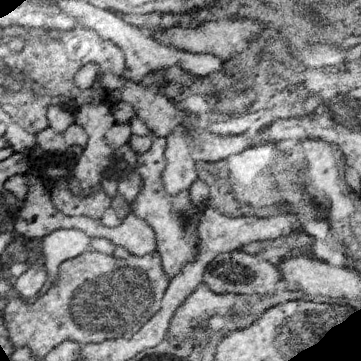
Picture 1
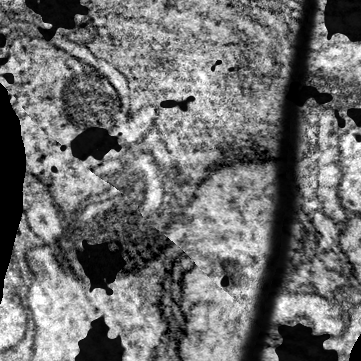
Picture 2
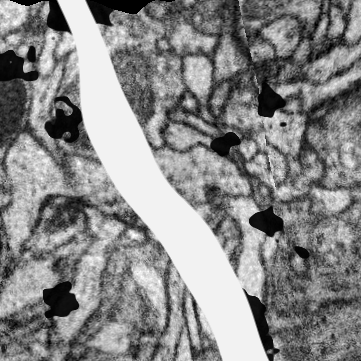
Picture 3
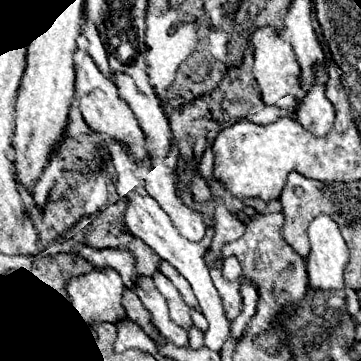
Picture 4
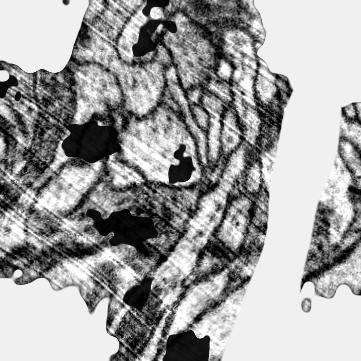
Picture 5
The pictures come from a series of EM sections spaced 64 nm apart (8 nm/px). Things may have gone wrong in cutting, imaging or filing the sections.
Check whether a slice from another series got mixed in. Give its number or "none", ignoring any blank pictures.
2

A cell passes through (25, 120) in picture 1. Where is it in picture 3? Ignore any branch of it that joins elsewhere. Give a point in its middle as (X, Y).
(333, 127)

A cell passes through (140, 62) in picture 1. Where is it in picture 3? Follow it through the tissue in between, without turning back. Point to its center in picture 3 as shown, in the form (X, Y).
(325, 202)

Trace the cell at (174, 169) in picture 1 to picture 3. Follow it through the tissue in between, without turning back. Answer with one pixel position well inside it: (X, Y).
(250, 283)

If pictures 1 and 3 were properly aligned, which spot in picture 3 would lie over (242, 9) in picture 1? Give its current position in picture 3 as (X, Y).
(313, 312)

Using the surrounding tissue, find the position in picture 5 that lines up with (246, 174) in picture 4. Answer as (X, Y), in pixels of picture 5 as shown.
(180, 139)

